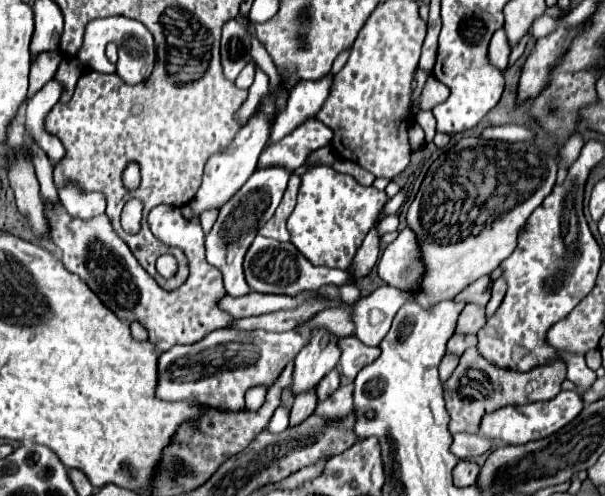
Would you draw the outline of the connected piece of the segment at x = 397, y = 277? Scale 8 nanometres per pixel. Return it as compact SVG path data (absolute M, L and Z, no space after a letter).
M403 228L393 244L389 244L377 264L381 280L397 288L415 288L423 276L423 264L419 260L419 248L411 228Z

